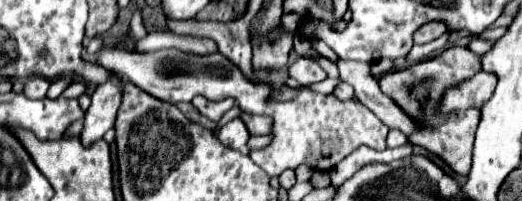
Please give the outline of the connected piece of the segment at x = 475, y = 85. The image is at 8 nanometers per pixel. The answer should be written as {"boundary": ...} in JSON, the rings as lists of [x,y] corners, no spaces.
{"boundary":[[[479,71],[475,77],[461,81],[453,87],[447,87],[441,97],[439,111],[447,115],[455,111],[467,111],[471,107],[481,109],[493,97],[495,85],[497,85],[497,77],[493,73]]]}

